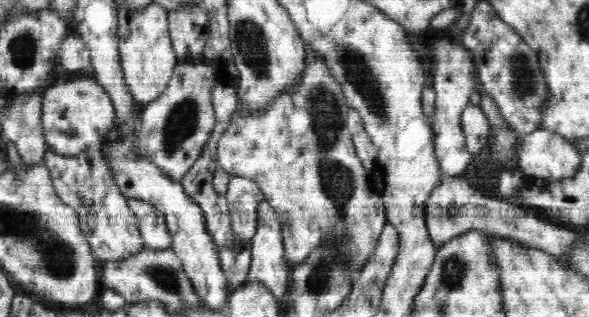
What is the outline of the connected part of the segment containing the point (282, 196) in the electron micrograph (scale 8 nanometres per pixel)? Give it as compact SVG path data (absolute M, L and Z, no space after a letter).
M308 49L306 71L285 95L271 101L264 112L244 112L244 108L237 107L231 125L217 145L216 165L231 177L250 178L260 186L265 199L281 219L285 258L292 266L302 263L312 251L324 244L326 235L334 234L345 257L345 269L350 275L356 273L357 277L374 253L387 224L387 213L382 198L372 186L370 174L356 155L347 124L350 108L342 86L332 77L324 60Z

